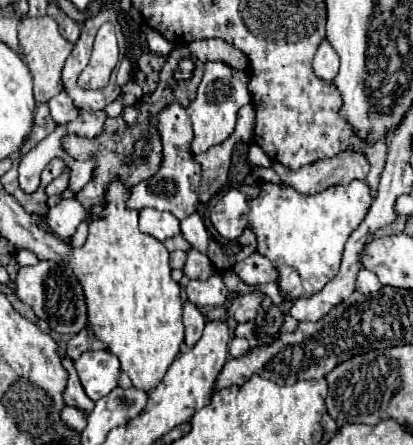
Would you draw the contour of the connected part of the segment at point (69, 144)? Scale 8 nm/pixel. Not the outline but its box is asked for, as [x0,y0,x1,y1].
[64,90,172,208]

